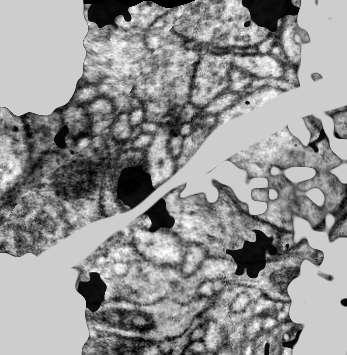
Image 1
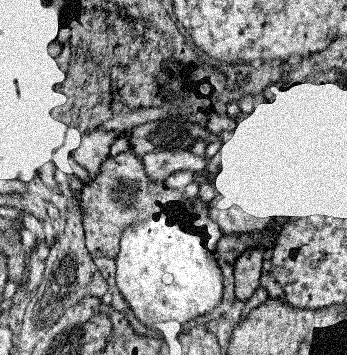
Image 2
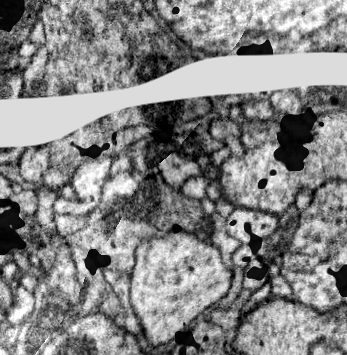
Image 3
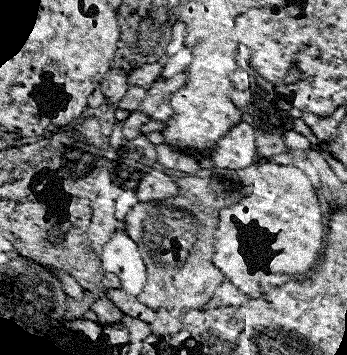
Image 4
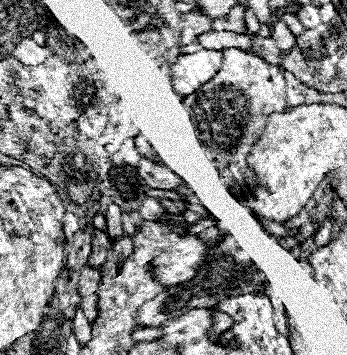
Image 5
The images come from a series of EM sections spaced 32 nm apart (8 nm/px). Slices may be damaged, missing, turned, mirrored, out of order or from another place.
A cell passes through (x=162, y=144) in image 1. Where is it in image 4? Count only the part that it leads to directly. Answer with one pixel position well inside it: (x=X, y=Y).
(x=158, y=183)

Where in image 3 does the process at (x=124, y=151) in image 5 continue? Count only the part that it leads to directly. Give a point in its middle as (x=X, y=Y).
(x=122, y=164)

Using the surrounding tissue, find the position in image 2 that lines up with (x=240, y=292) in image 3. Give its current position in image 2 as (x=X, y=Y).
(x=233, y=302)

